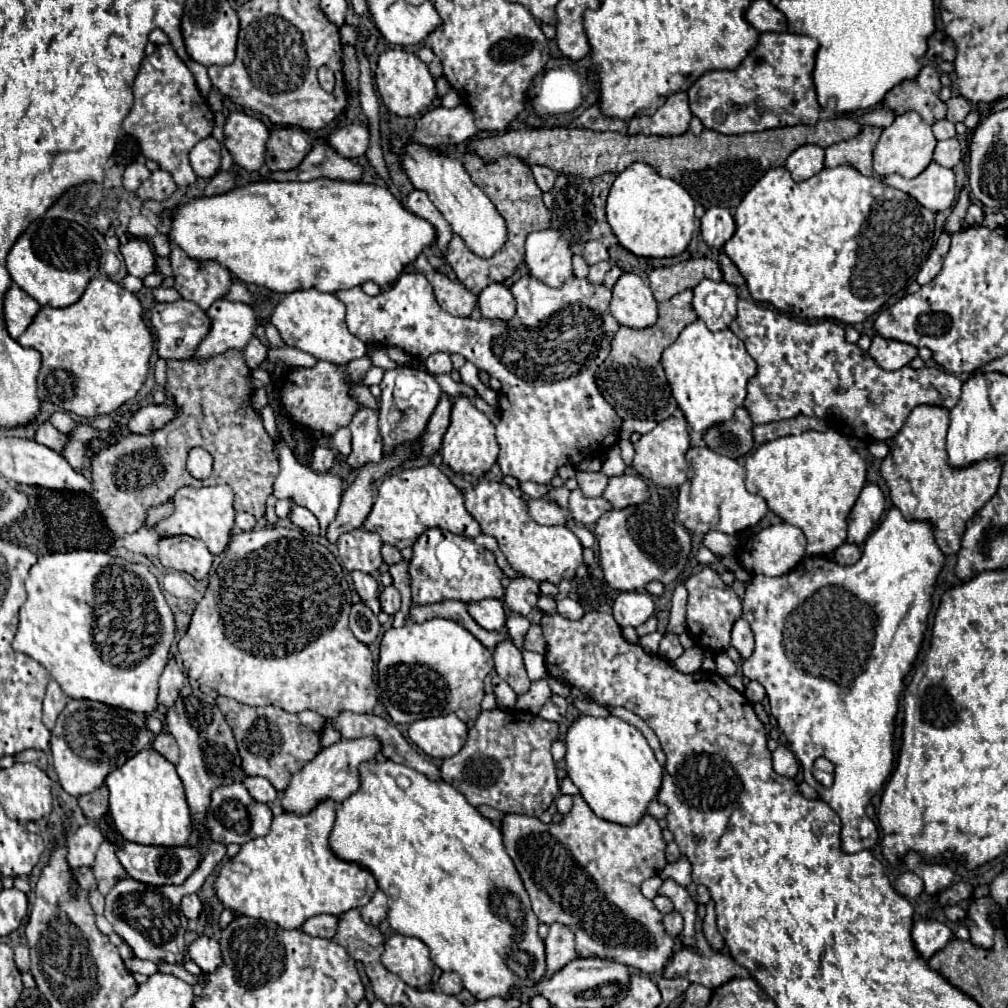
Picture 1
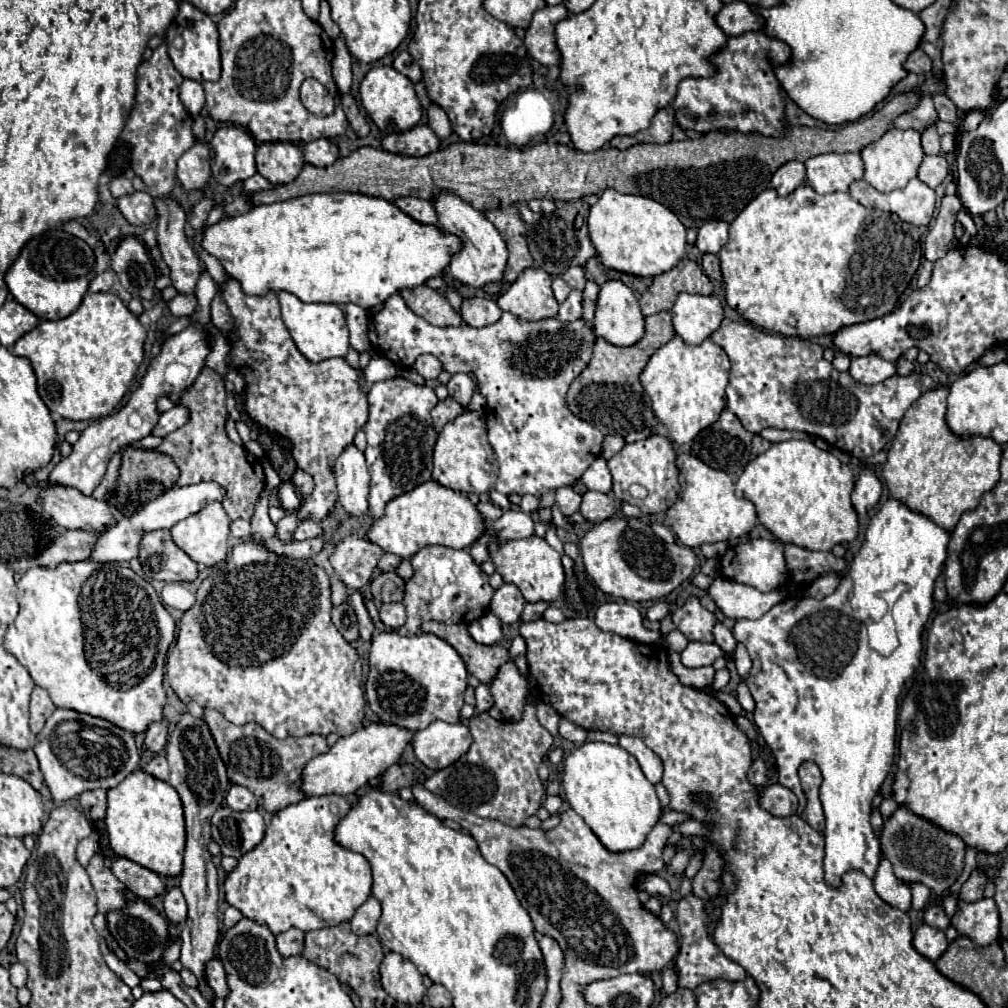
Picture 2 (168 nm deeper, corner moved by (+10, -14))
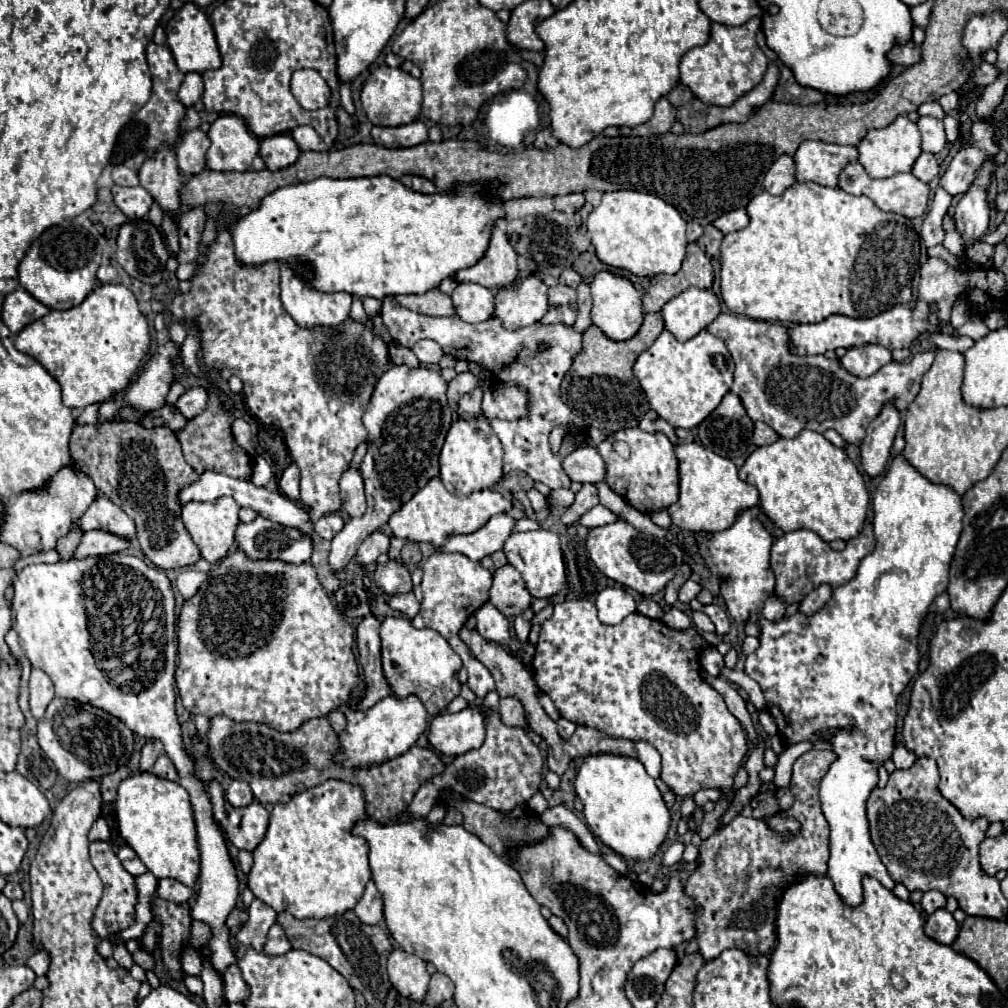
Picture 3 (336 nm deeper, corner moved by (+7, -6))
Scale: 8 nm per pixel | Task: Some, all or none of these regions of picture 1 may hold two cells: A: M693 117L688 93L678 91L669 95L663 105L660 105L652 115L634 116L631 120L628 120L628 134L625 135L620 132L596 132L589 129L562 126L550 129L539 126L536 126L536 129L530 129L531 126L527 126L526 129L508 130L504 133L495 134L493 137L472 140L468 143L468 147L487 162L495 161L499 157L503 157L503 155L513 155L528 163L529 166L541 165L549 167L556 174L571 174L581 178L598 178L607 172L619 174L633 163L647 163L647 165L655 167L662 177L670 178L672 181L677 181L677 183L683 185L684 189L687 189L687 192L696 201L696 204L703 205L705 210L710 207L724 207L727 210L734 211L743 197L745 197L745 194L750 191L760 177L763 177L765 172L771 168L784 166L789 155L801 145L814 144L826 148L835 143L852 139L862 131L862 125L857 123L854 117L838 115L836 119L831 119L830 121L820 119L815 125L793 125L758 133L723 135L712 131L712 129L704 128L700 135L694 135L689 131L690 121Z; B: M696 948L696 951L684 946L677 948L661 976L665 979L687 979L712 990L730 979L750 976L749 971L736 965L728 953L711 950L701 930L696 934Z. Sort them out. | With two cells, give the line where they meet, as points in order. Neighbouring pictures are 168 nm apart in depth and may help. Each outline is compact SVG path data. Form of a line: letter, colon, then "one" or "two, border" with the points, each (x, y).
A: two, border (688, 131), (678, 135), (645, 134), (643, 132), (628, 134)
B: one

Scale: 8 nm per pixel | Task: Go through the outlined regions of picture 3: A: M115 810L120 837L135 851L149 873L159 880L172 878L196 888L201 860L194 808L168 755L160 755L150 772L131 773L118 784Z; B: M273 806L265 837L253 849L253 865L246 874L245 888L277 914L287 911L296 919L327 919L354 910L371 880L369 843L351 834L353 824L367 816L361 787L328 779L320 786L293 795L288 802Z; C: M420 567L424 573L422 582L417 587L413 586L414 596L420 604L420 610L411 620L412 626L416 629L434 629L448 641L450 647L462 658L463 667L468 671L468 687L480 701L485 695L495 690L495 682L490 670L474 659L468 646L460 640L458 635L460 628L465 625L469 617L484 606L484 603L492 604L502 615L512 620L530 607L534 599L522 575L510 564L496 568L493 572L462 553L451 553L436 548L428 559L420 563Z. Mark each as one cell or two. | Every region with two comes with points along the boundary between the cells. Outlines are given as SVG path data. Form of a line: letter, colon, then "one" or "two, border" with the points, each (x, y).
A: two, border (150, 772), (164, 778), (178, 782)
B: one
C: two, border (493, 572), (489, 587), (487, 602)

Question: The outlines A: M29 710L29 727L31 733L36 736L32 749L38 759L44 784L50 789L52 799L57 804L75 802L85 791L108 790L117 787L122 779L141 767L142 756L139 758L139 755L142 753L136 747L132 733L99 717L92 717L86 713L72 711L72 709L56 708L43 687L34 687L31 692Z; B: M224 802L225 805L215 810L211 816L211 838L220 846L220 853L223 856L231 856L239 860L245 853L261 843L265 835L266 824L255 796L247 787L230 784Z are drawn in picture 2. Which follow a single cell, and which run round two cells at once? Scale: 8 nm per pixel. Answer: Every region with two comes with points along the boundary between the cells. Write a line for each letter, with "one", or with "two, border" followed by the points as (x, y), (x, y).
A: two, border (56, 708), (46, 718), (36, 735)
B: two, border (225, 805), (240, 811), (258, 809)

